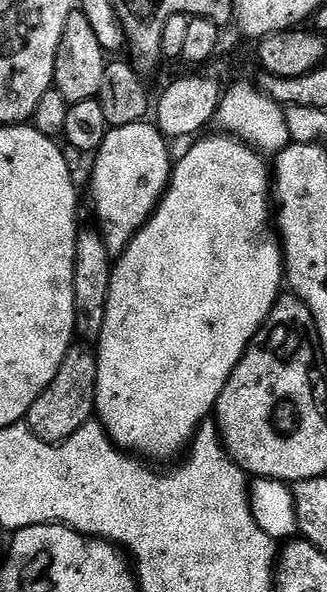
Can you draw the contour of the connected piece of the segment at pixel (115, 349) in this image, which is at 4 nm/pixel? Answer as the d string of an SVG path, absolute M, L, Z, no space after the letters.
M220 135L221 137L205 137L202 136L202 141L194 140L189 150L181 157L181 162L178 160L173 167L173 176L169 179L169 188L165 190L165 195L161 202L157 204L157 209L149 217L148 223L139 230L135 235L135 239L131 239L131 243L123 250L116 258L113 274L111 275L111 291L107 295L107 320L103 322L103 331L101 338L95 343L95 352L97 354L97 407L95 410L96 420L101 422L101 426L108 433L110 439L120 448L124 449L130 455L136 455L142 459L148 459L150 462L158 463L157 461L165 461L161 463L169 463L174 460L176 453L184 454L187 446L192 442L193 436L197 434L197 428L206 424L205 417L214 412L217 407L219 395L223 395L223 387L227 387L227 379L231 379L231 375L235 371L235 367L243 359L243 355L249 349L249 344L257 338L257 334L262 332L265 320L269 318L269 313L273 309L273 305L277 302L277 298L283 293L283 278L285 275L285 258L279 240L279 234L275 228L274 222L271 220L271 169L267 164L266 158L251 146L245 145L238 141L235 137L228 135Z

